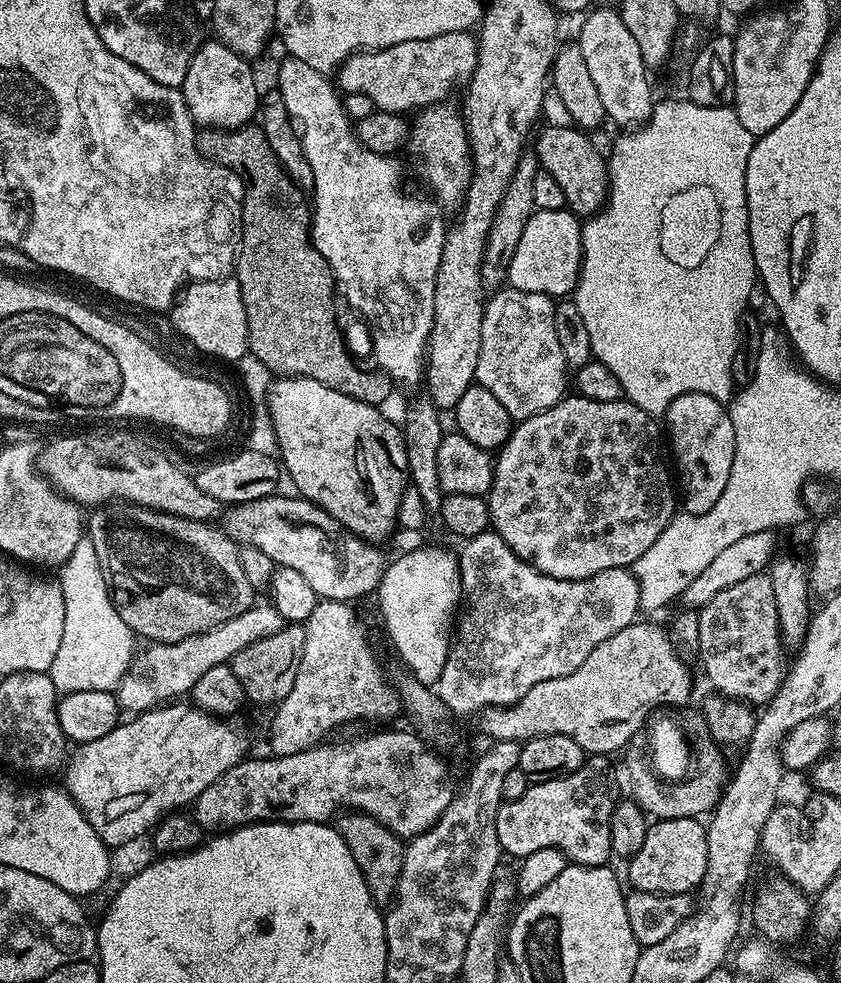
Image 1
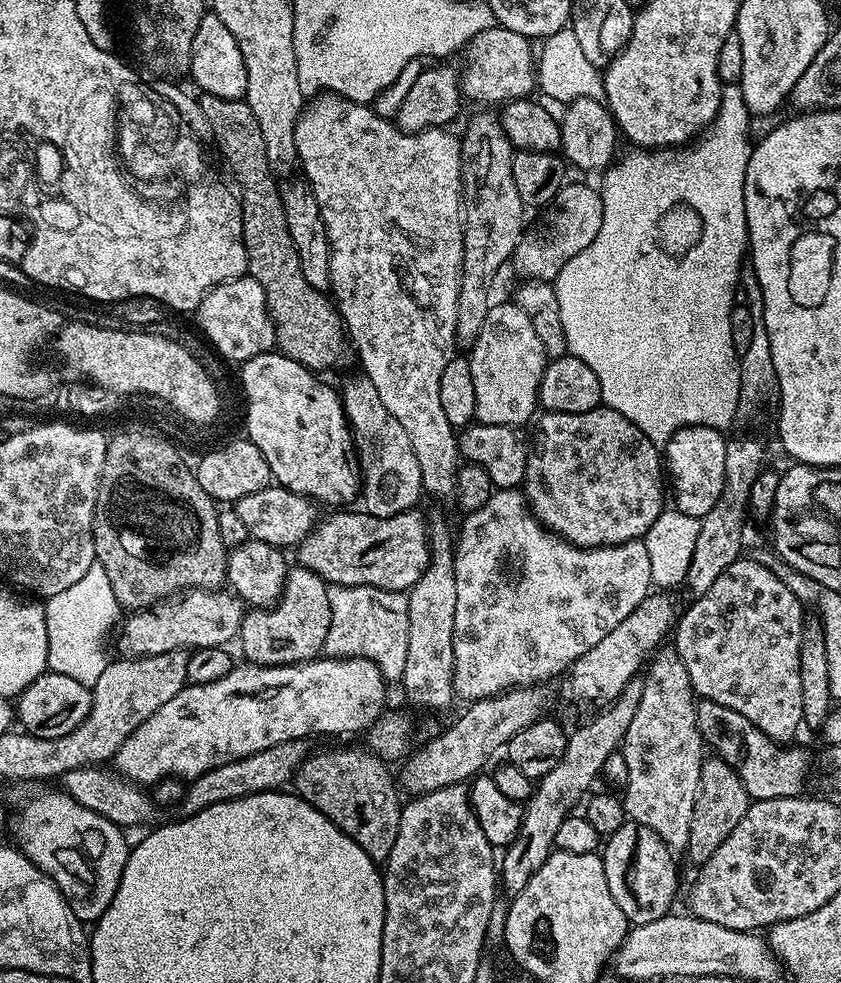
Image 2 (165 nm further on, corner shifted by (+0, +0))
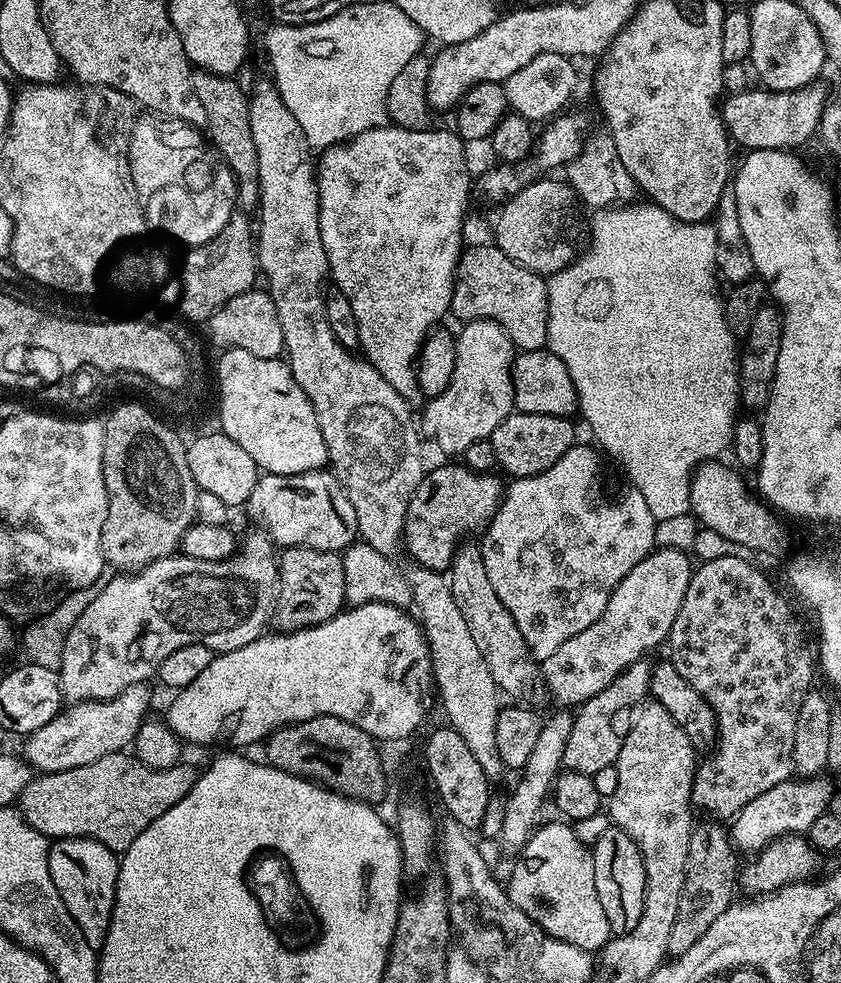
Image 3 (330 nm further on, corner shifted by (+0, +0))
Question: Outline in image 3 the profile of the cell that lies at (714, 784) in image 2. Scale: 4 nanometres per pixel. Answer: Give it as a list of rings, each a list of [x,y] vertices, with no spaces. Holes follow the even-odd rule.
[[[708,822],[695,829],[690,838],[690,854],[686,862],[686,882],[682,882],[682,902],[678,902],[678,918],[670,934],[669,953],[681,956],[733,904],[738,892],[738,853],[732,843],[729,829],[723,823]]]

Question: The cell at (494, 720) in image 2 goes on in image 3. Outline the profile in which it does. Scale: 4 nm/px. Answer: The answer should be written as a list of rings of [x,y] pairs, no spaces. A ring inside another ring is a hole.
[[[677,546],[653,550],[638,566],[634,566],[634,570],[630,570],[614,594],[610,594],[610,602],[606,602],[606,610],[602,610],[598,622],[590,622],[582,634],[574,634],[574,638],[562,642],[554,654],[545,658],[542,662],[542,684],[560,703],[557,705],[585,704],[606,690],[606,686],[610,686],[626,666],[635,660],[645,659],[652,654],[648,652],[667,641],[694,571],[693,557],[682,549]]]

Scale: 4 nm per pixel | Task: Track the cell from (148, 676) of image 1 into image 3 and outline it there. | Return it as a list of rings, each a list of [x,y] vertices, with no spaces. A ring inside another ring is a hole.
[[[147,683],[135,684],[109,700],[73,703],[69,707],[72,709],[61,711],[48,725],[26,736],[23,759],[37,773],[57,772],[74,770],[74,766],[86,766],[86,762],[95,762],[97,758],[102,758],[102,754],[125,751],[135,741],[145,720],[149,719],[152,692],[148,687]]]

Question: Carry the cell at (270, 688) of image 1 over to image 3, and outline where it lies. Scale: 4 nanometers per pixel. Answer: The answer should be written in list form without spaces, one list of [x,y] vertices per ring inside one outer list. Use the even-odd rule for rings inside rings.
[[[285,548],[278,556],[280,565],[280,593],[276,596],[274,624],[279,631],[297,632],[318,626],[334,618],[345,607],[346,574],[344,557],[339,552]]]

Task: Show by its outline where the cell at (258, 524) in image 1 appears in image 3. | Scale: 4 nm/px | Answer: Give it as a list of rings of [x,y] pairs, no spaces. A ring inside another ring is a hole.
[[[462,462],[444,463],[448,464],[440,464],[437,468],[429,467],[425,471],[418,490],[410,498],[404,523],[404,547],[407,555],[422,566],[434,569],[435,572],[451,569],[456,549],[467,537],[464,536],[467,532],[483,533],[498,510],[506,487],[505,481],[500,481],[492,472],[471,472]]]

